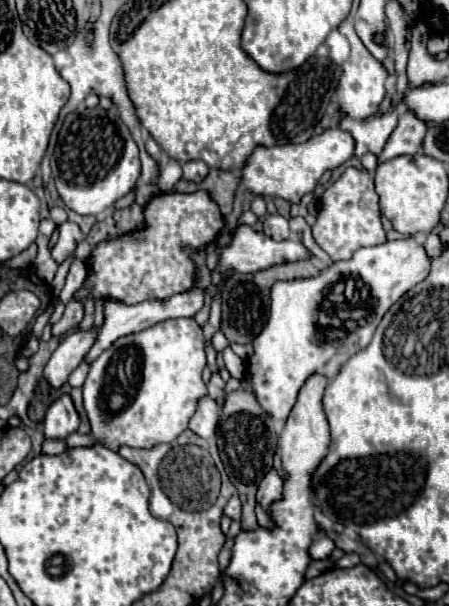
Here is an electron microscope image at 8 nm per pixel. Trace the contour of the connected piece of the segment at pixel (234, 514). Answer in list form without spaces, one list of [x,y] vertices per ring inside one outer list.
[[[234,494],[234,496],[230,498],[230,502],[226,504],[226,508],[224,508],[224,514],[226,514],[230,520],[238,520],[238,518],[240,518],[240,512],[242,512],[240,500],[238,500],[238,494]]]

